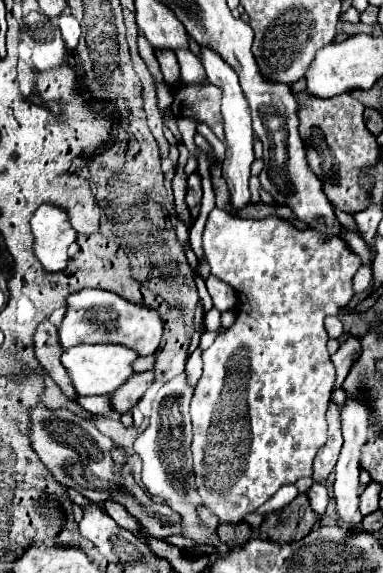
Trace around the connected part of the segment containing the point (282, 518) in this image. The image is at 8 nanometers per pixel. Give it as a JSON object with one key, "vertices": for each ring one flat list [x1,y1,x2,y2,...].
{"vertices":[[301,493,287,507,265,513,257,533,261,539,269,539,275,543,291,543,303,539,305,533,311,531,315,523,319,523,319,519,321,517,309,507,307,495]]}

